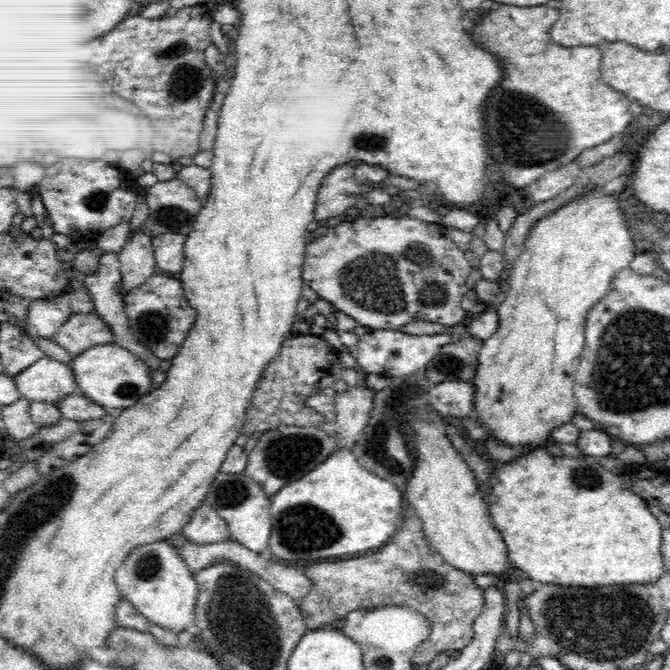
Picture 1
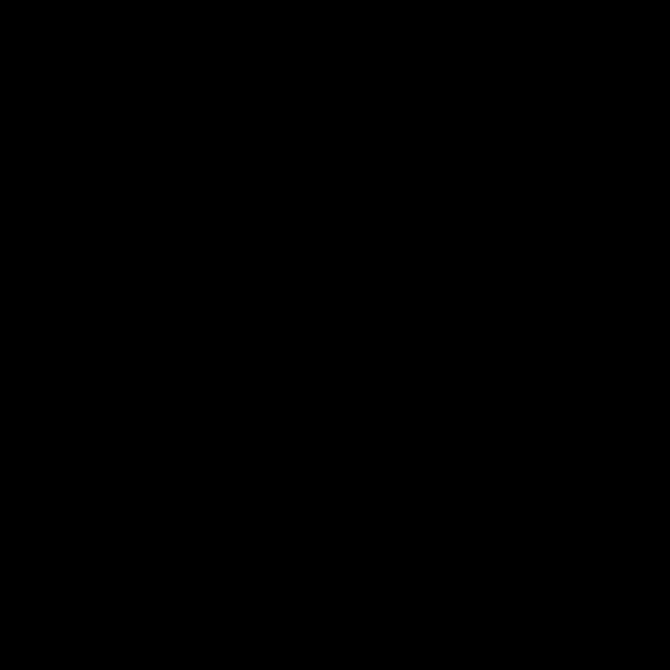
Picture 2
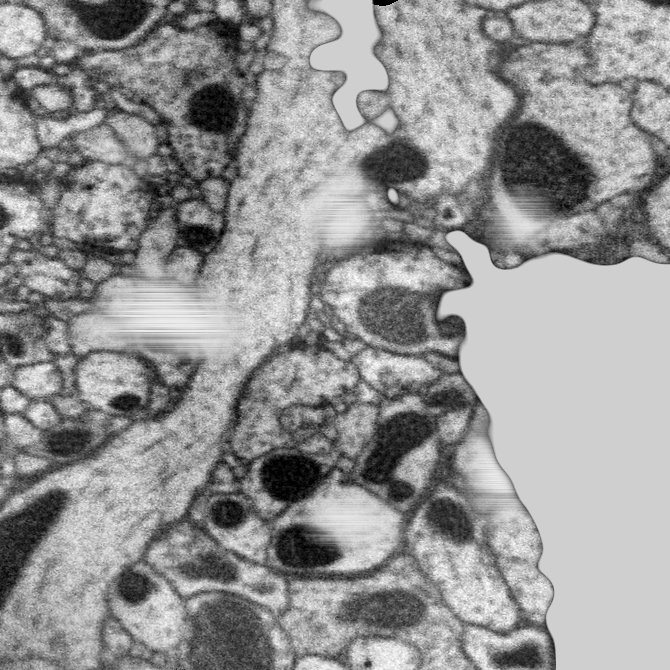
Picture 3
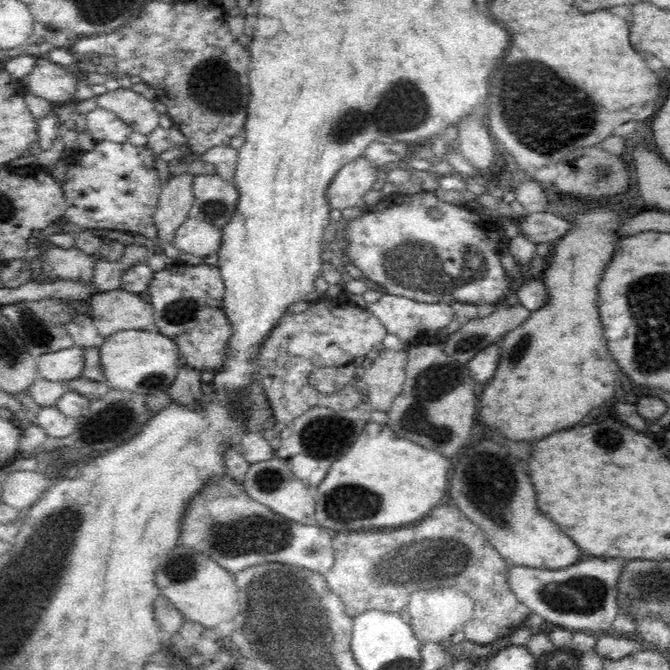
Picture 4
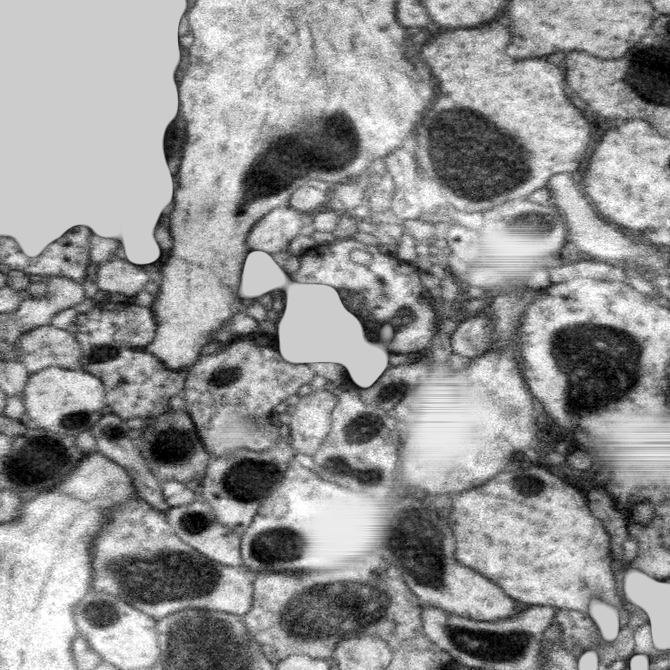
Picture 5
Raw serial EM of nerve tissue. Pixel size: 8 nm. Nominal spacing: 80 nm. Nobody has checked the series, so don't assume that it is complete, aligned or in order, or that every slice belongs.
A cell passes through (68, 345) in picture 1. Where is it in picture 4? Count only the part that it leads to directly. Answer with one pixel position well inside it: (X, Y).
(115, 310)

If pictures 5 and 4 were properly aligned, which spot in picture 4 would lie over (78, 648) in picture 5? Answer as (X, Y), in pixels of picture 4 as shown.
(157, 608)

